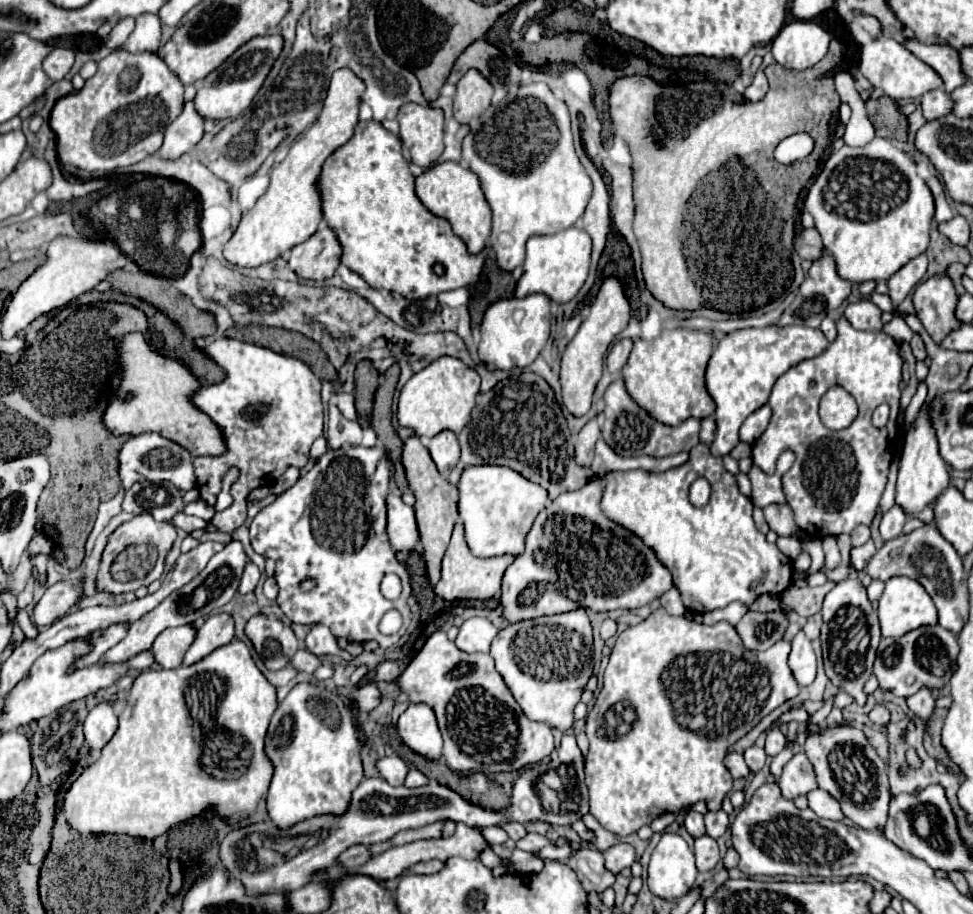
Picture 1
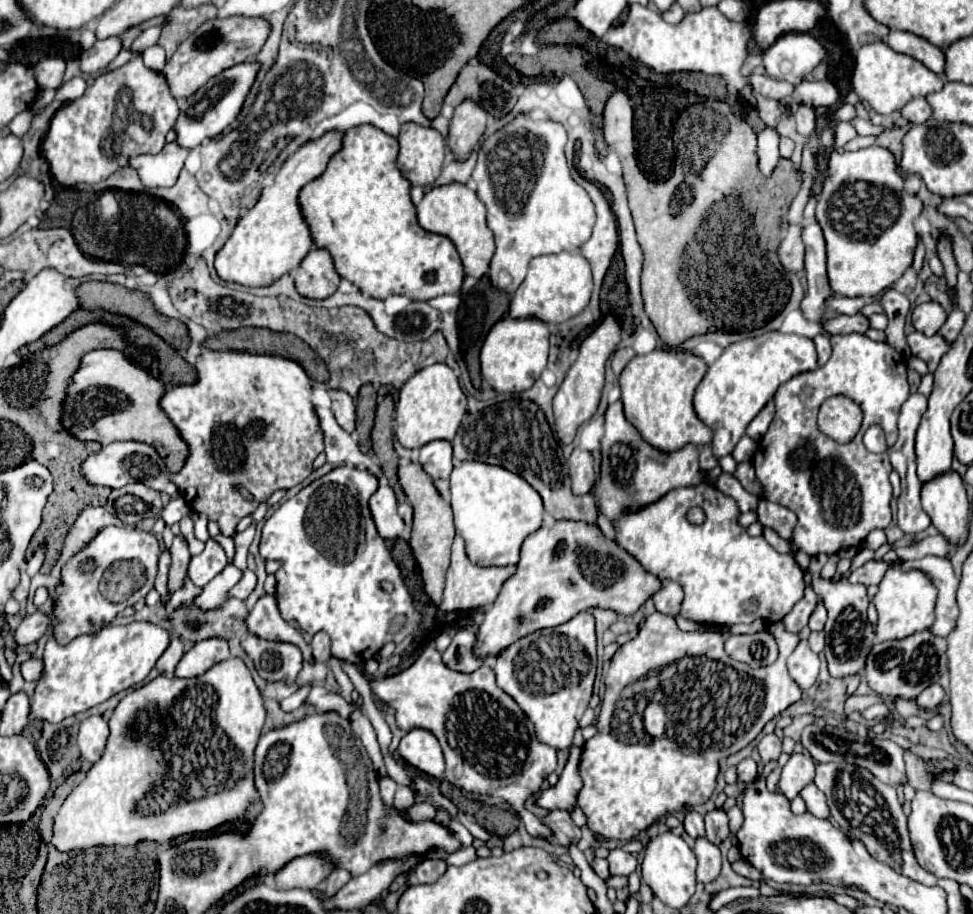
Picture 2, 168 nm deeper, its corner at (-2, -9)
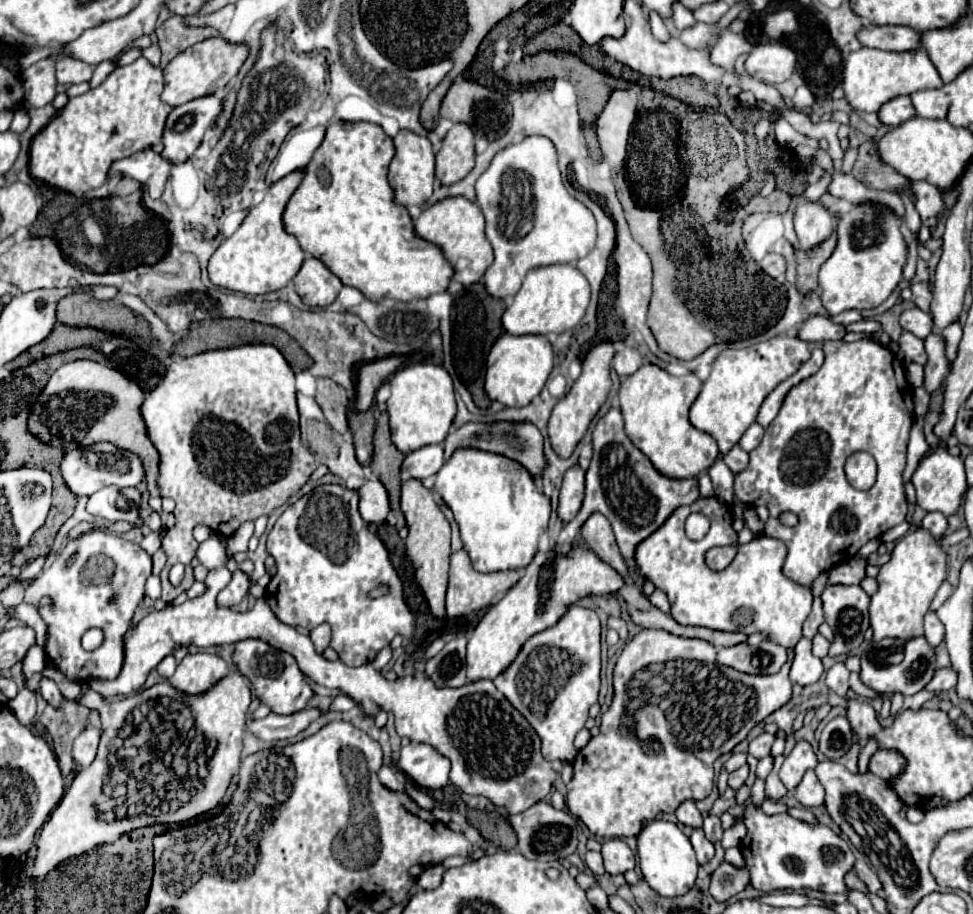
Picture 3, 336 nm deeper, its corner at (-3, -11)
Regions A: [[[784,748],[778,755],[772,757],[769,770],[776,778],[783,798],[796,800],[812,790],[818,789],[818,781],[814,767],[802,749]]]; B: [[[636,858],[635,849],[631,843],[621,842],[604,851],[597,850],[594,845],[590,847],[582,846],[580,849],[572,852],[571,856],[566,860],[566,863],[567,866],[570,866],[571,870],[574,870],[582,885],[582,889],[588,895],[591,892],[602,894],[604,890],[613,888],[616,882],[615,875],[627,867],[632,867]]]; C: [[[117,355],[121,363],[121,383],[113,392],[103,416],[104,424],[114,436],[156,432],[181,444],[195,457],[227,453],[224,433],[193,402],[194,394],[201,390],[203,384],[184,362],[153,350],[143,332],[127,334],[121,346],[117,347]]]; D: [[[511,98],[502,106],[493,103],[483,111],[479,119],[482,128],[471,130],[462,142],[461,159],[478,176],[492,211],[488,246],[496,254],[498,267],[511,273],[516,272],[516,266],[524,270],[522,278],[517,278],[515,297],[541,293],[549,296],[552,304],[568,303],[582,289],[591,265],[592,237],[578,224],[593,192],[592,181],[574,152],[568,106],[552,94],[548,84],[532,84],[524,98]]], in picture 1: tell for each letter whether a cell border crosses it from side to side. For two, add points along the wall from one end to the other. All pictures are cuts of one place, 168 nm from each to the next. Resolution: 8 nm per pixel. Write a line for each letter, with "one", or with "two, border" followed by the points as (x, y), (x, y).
A: two, border (794, 750), (784, 765), (777, 779)
B: two, border (603, 851), (604, 866), (614, 875)
C: one
D: two, border (577, 225), (573, 224), (553, 233), (532, 235), (525, 244), (524, 260), (521, 268)

